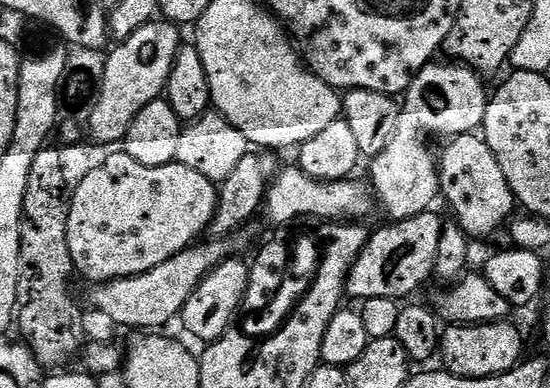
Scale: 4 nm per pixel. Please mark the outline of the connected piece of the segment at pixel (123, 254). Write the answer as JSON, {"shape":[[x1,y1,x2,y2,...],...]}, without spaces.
{"shape":[[126,150,115,151,119,152,105,157,92,172,85,173,83,181,76,188,74,185,70,193,69,254,76,273,91,280,92,285,145,274,161,266,161,262,169,262,169,258,190,248,202,237,199,236,202,232,210,229,219,202,216,184,197,174,197,170,189,170,189,166,181,166,177,162,165,166,141,166,141,162,129,158]]}

